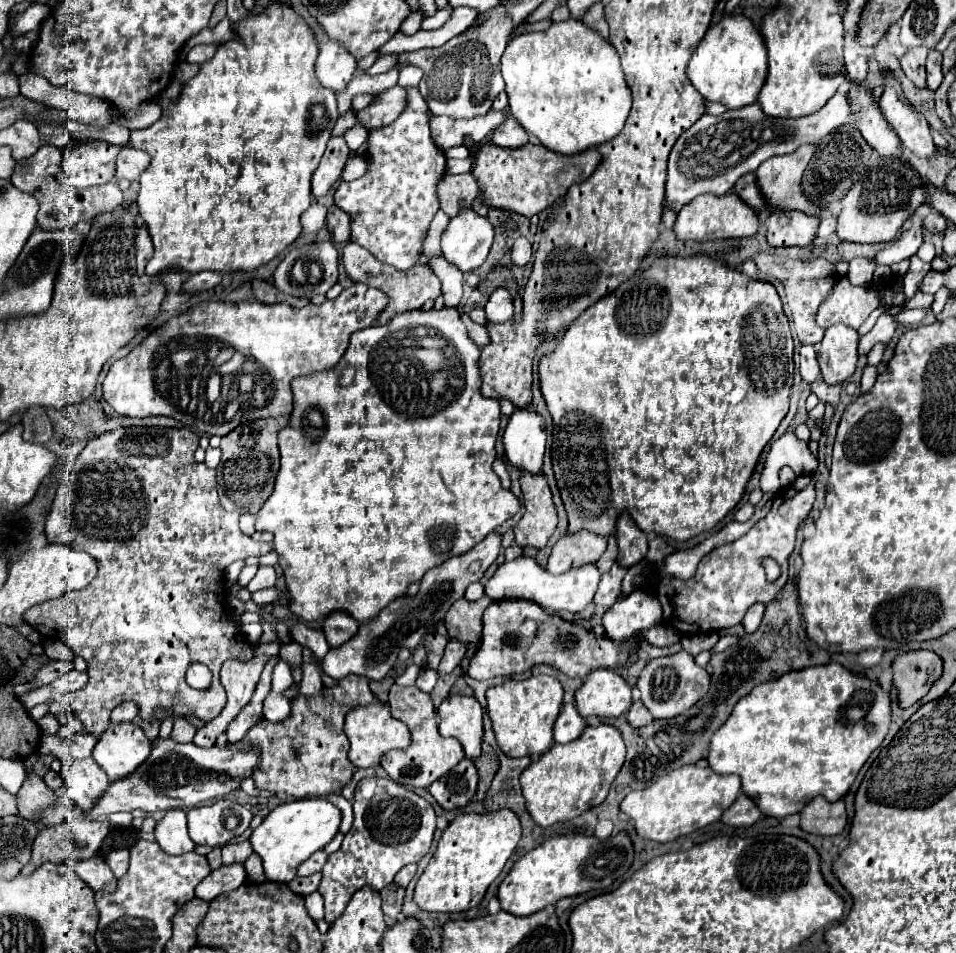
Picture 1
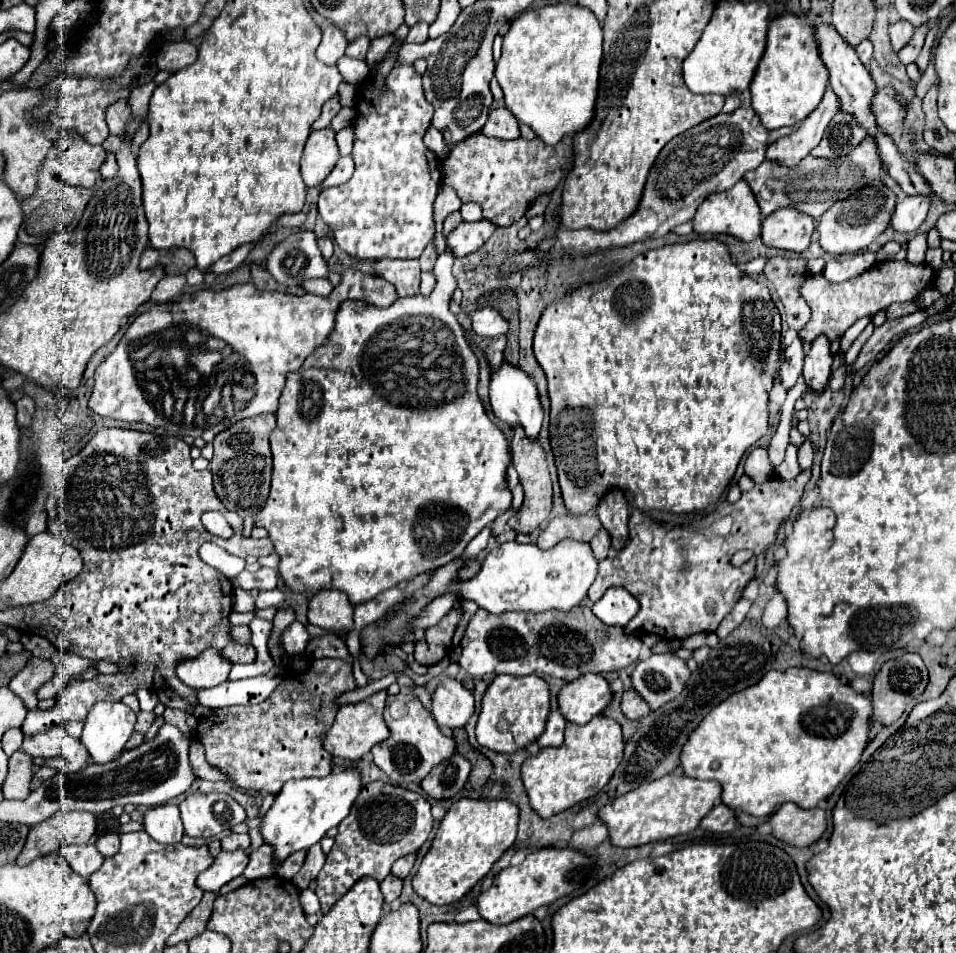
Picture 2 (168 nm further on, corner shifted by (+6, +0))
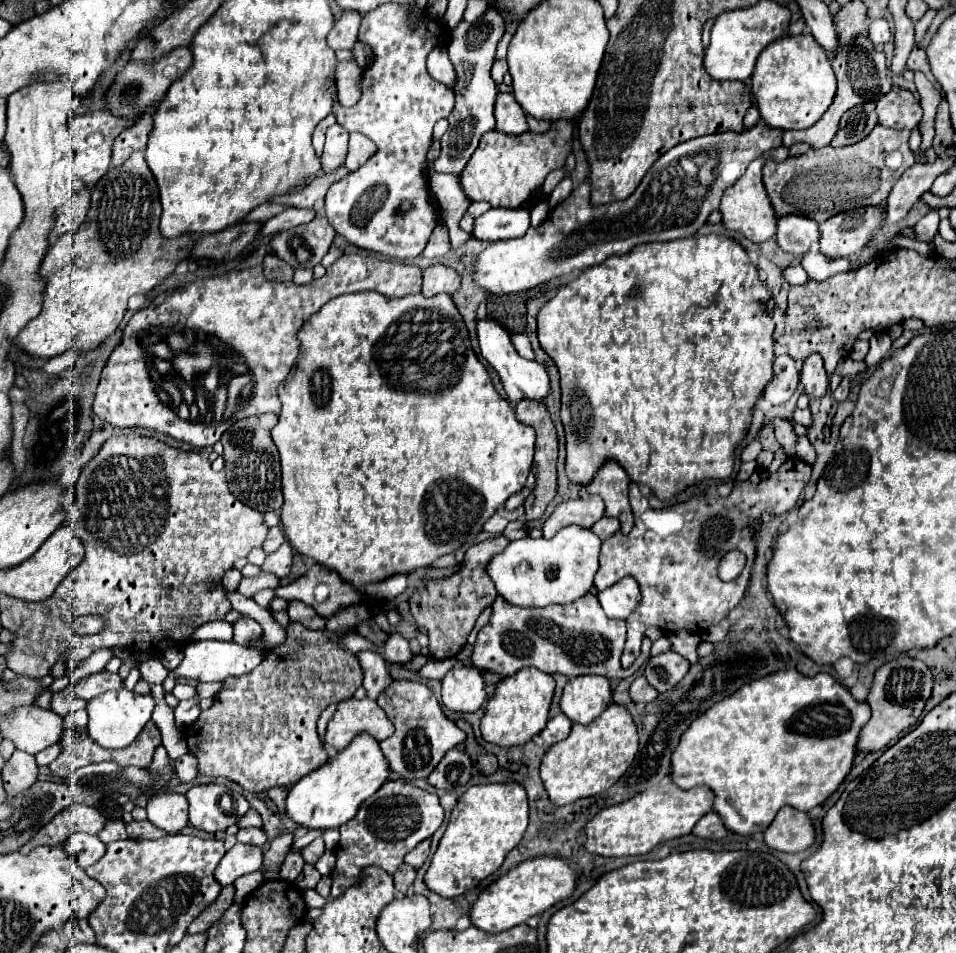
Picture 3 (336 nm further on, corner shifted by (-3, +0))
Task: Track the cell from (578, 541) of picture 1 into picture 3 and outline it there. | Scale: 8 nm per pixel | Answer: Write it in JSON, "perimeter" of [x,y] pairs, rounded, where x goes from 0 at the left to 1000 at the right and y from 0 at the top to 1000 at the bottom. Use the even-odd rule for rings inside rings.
{"perimeter":[[[609,519],[600,526],[586,528],[579,538],[569,549],[569,566],[577,566],[582,557],[594,551],[605,551],[611,555],[617,555],[623,545],[632,542],[632,526],[626,519]]]}

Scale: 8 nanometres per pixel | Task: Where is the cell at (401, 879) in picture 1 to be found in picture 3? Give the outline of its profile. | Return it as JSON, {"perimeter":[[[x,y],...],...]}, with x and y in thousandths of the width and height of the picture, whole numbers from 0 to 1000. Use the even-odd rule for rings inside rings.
{"perimeter":[[[446,880],[444,885],[439,885],[439,889],[435,889],[433,893],[429,893],[429,895],[423,899],[423,906],[431,908],[433,912],[439,912],[441,906],[446,903],[448,895],[450,895],[450,880]]]}

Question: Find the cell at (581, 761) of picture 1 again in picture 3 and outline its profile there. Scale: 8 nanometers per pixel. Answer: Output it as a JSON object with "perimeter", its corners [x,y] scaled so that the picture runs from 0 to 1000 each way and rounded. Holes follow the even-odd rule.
{"perimeter":[[[638,738],[623,757],[619,757],[617,761],[600,761],[594,775],[577,782],[571,788],[567,803],[565,803],[565,815],[567,815],[567,822],[571,826],[575,841],[579,845],[594,845],[594,843],[600,843],[603,838],[619,836],[619,834],[626,834],[626,832],[638,828],[659,805],[665,788],[667,788],[667,769],[665,769],[665,761],[663,761],[659,748],[651,740]]]}

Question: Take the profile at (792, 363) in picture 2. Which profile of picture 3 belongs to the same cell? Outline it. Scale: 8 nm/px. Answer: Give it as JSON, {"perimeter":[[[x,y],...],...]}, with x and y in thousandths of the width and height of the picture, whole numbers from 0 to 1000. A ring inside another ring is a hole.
{"perimeter":[[[816,373],[810,377],[810,396],[799,408],[799,419],[808,425],[816,425],[824,421],[837,402],[837,381],[833,381],[826,373]]]}

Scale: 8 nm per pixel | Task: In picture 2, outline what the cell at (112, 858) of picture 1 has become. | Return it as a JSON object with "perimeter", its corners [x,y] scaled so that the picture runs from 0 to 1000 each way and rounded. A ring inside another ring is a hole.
{"perimeter":[[[110,874],[110,876],[101,878],[99,889],[106,893],[108,899],[120,897],[120,893],[124,893],[124,874]]]}

